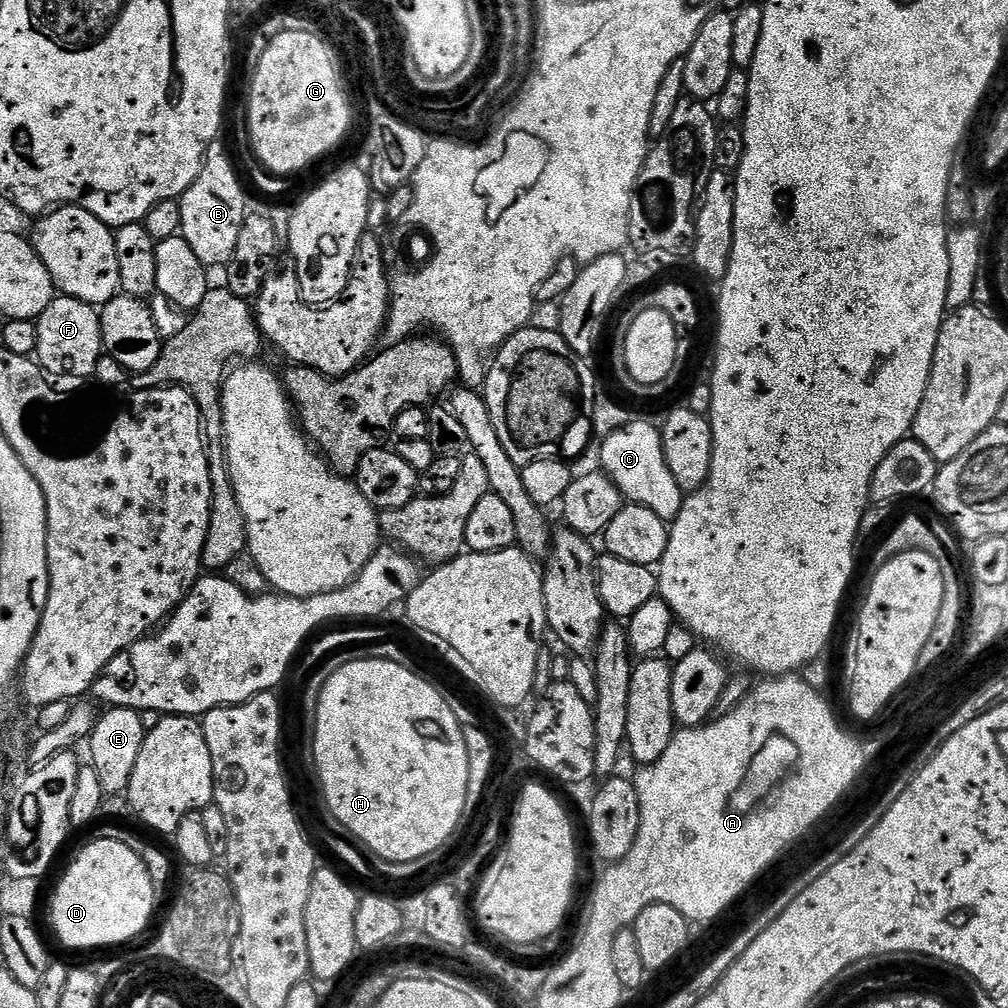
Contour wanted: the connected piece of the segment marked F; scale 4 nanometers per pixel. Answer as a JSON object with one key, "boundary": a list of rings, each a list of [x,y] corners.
{"boundary":[[[63,294],[57,295],[36,320],[36,329],[38,346],[35,359],[48,376],[73,376],[83,381],[95,377],[96,367],[104,352],[102,322],[97,305]]]}

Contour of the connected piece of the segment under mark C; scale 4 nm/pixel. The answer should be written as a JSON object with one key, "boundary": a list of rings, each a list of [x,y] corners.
{"boundary":[[[633,418],[626,426],[614,430],[614,434],[603,437],[601,444],[604,445],[600,448],[601,465],[599,464],[599,467],[604,475],[609,476],[615,482],[625,501],[646,506],[650,510],[654,510],[654,514],[658,514],[658,518],[669,522],[678,518],[686,494],[680,489],[678,482],[674,482],[674,474],[670,474],[670,466],[666,466],[666,454],[662,450],[662,438],[657,425],[652,425],[648,420]]]}

